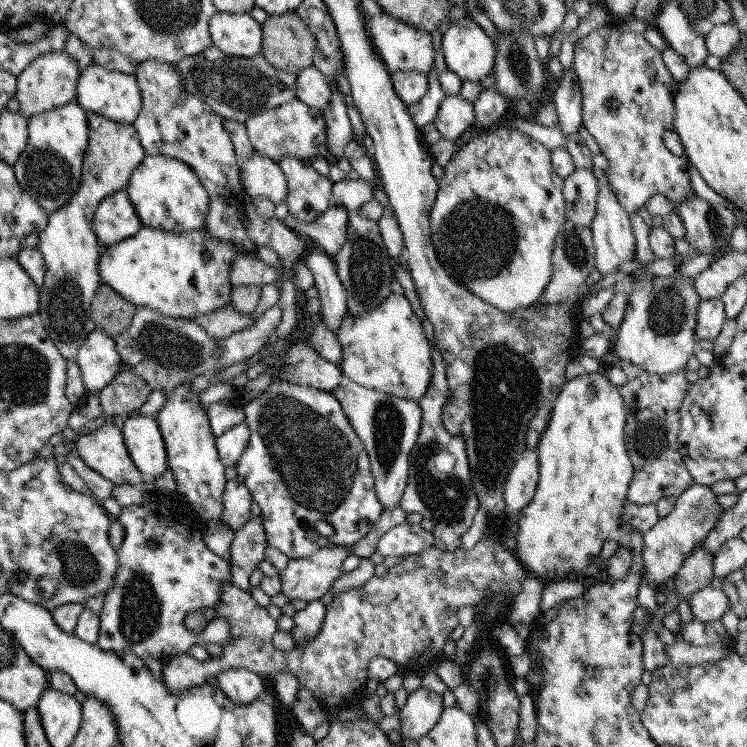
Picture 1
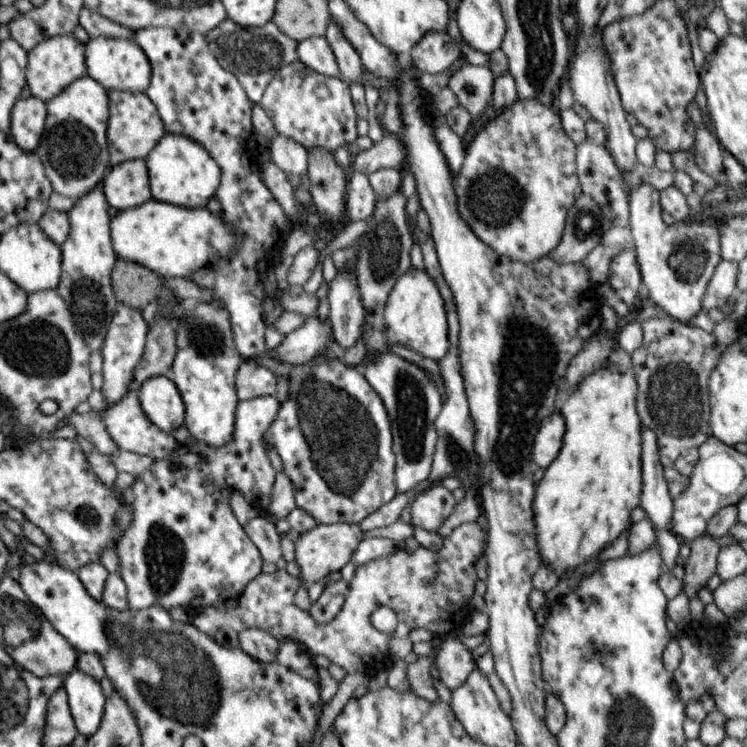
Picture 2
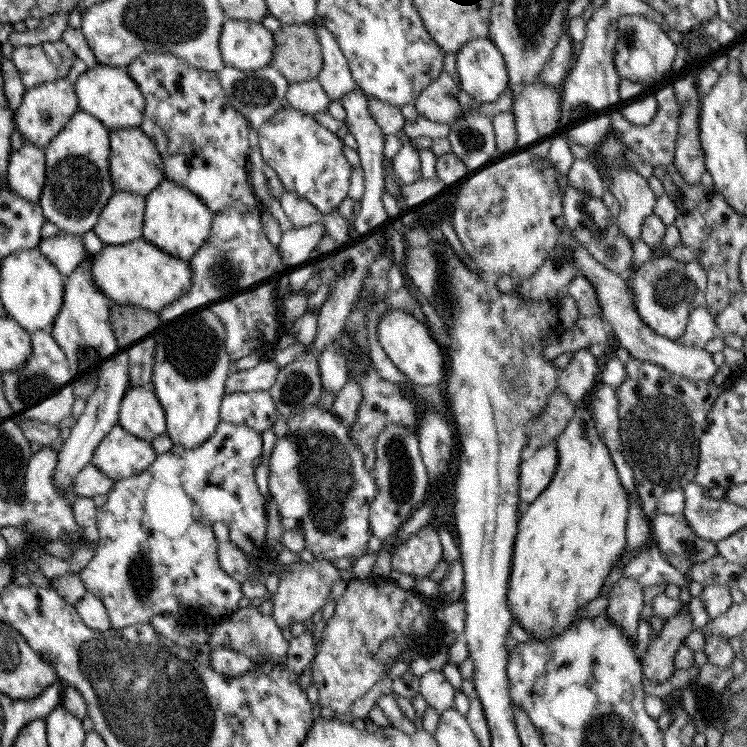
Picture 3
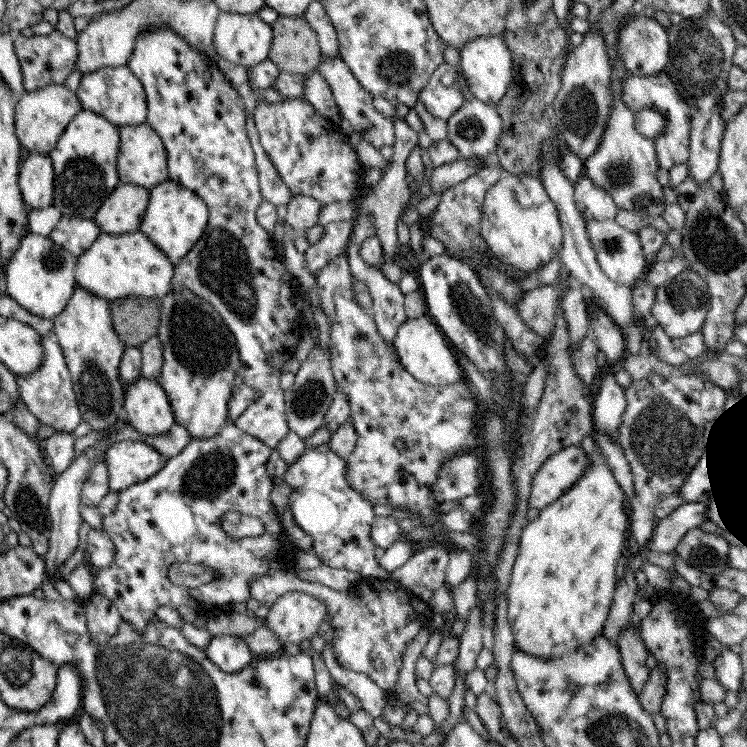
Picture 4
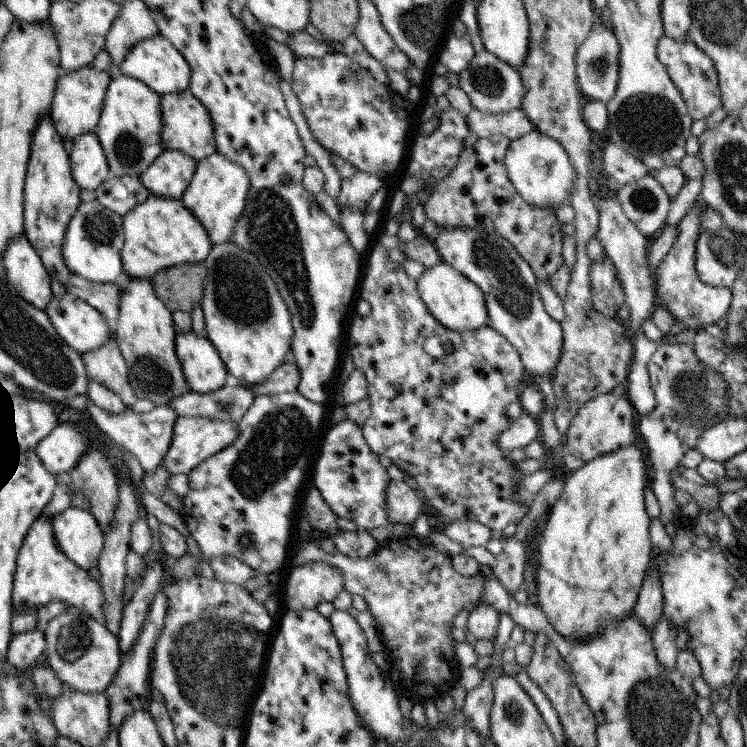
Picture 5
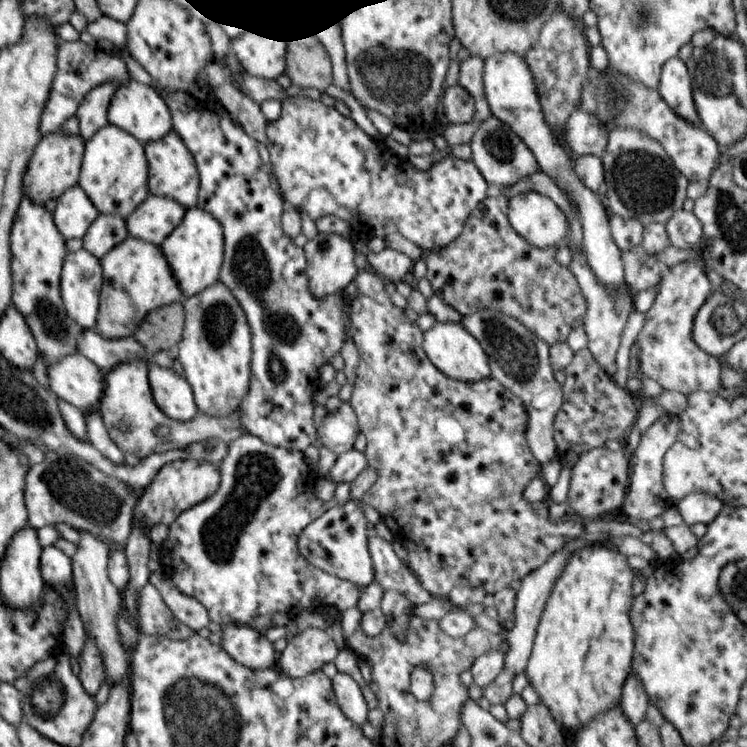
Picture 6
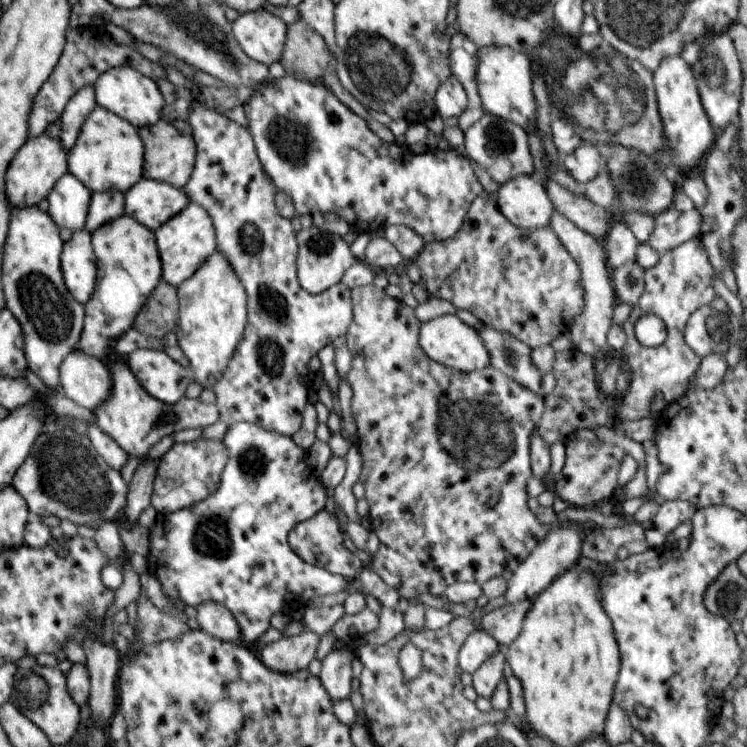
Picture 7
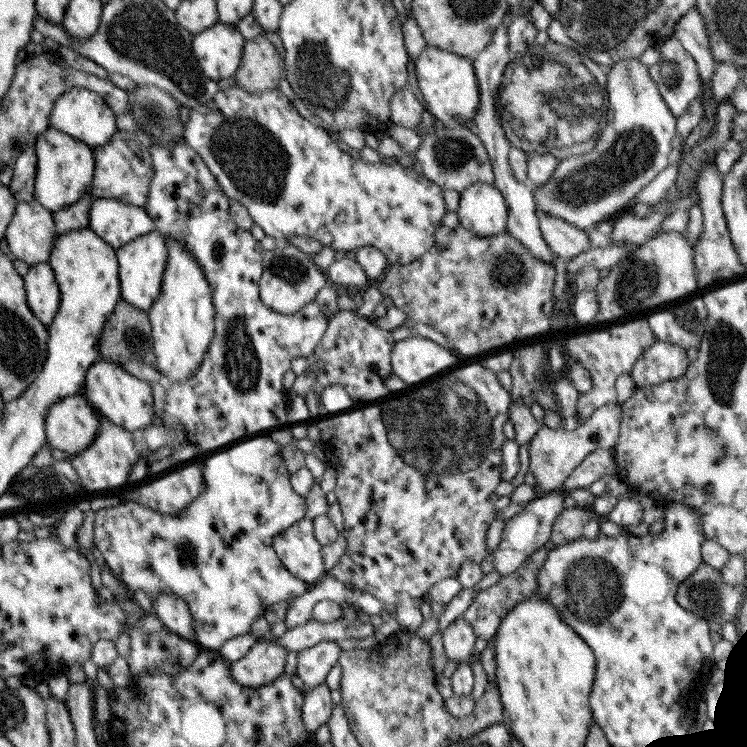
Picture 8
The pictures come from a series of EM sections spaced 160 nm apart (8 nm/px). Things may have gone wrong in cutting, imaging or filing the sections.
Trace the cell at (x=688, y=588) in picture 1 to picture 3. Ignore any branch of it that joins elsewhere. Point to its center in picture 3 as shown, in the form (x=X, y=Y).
(x=659, y=665)

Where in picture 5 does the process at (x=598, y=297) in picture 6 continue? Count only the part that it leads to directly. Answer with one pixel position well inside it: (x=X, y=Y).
(x=608, y=296)

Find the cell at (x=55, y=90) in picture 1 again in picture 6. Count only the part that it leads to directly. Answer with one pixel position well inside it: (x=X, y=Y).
(x=55, y=165)

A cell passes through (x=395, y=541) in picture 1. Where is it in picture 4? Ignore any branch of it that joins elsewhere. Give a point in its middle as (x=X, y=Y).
(x=428, y=568)

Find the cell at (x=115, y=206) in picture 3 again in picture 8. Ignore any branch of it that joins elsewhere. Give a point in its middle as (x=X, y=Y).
(x=118, y=222)

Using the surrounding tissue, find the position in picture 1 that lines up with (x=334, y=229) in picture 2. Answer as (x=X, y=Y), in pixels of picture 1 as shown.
(x=320, y=263)

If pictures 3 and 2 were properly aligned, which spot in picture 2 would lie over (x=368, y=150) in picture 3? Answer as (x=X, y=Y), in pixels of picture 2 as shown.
(x=374, y=105)

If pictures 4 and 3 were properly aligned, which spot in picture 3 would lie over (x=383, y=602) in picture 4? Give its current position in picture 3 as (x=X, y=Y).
(x=381, y=599)

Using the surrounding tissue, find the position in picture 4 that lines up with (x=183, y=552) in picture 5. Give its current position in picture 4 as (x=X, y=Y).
(x=129, y=583)

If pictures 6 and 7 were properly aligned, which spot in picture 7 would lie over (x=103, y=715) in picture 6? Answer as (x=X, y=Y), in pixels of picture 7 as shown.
(x=82, y=699)

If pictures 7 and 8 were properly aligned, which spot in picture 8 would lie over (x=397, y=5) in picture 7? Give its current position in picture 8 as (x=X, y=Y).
(x=342, y=15)

